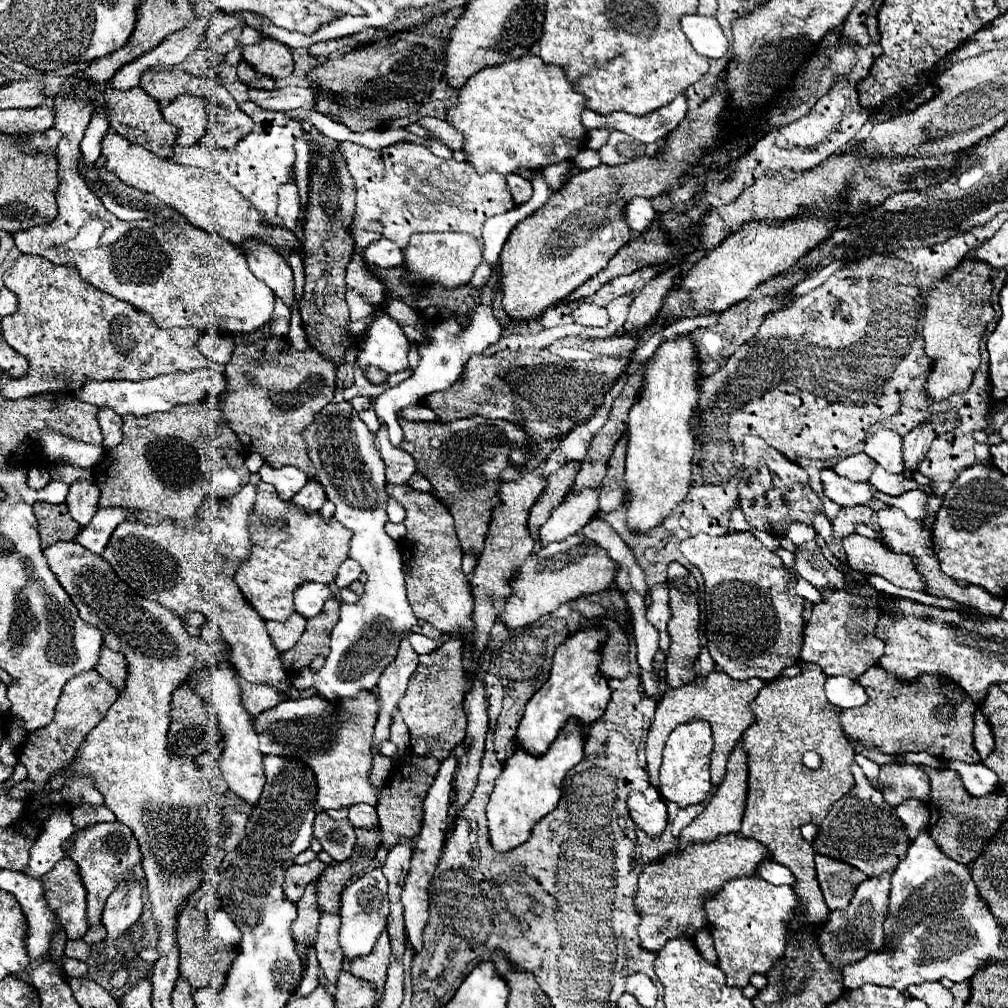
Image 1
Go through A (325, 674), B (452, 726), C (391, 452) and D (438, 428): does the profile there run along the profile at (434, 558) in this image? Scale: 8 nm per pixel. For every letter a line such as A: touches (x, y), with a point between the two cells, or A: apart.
A: touches (404, 582)
B: touches (459, 631)
C: touches (396, 483)
D: touches (453, 520)

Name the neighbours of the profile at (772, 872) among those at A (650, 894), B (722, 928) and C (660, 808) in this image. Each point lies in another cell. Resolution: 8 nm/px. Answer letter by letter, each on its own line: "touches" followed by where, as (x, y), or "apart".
A: touches (762, 862)
B: touches (772, 882)
C: apart

